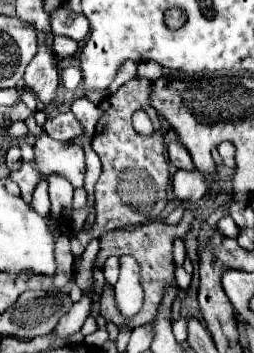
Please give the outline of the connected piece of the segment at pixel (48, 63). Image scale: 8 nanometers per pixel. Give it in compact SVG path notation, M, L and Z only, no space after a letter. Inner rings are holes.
M48 46L38 48L36 56L26 66L24 82L26 82L26 86L30 86L36 92L36 96L44 104L54 102L56 88L58 88L58 82L60 82L58 56Z

